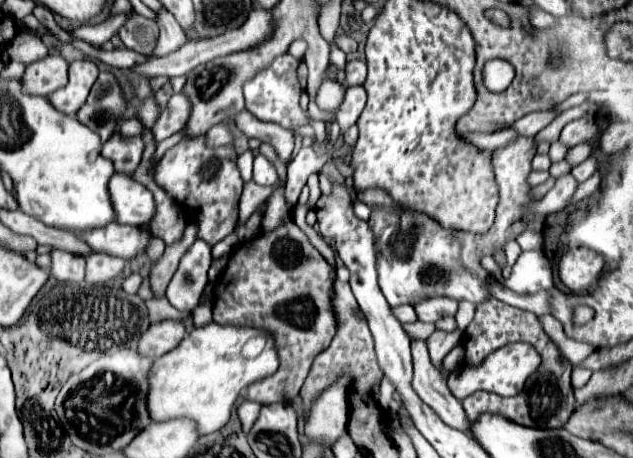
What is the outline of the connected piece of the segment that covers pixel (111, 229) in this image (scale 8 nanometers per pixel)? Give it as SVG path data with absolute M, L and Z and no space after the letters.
M108 223L108 227L100 227L100 231L84 231L84 235L76 237L84 239L84 243L88 243L94 251L130 259L146 251L150 231L142 231L136 225Z

